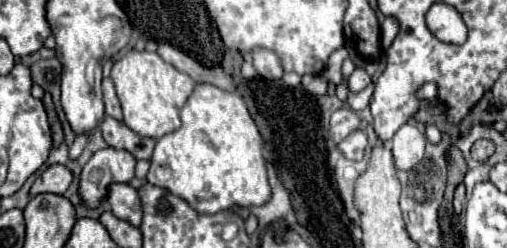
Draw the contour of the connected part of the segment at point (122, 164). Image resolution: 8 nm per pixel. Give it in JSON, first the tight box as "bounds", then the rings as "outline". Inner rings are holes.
{"bounds":[80,149,134,207],"outline":[[[100,149],[84,165],[80,175],[80,195],[88,207],[96,207],[106,197],[106,189],[114,181],[130,181],[134,177],[134,157],[126,149]]]}

